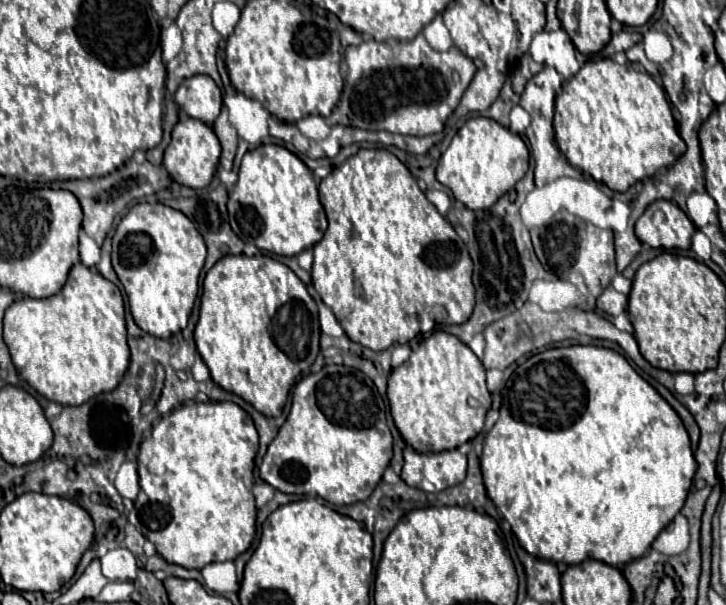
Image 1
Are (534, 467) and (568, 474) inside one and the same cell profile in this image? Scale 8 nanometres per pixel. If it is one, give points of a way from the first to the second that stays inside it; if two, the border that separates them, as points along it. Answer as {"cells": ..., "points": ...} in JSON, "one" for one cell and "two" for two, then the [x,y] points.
{"cells":"one","points":[[544,469],[557,483]]}

